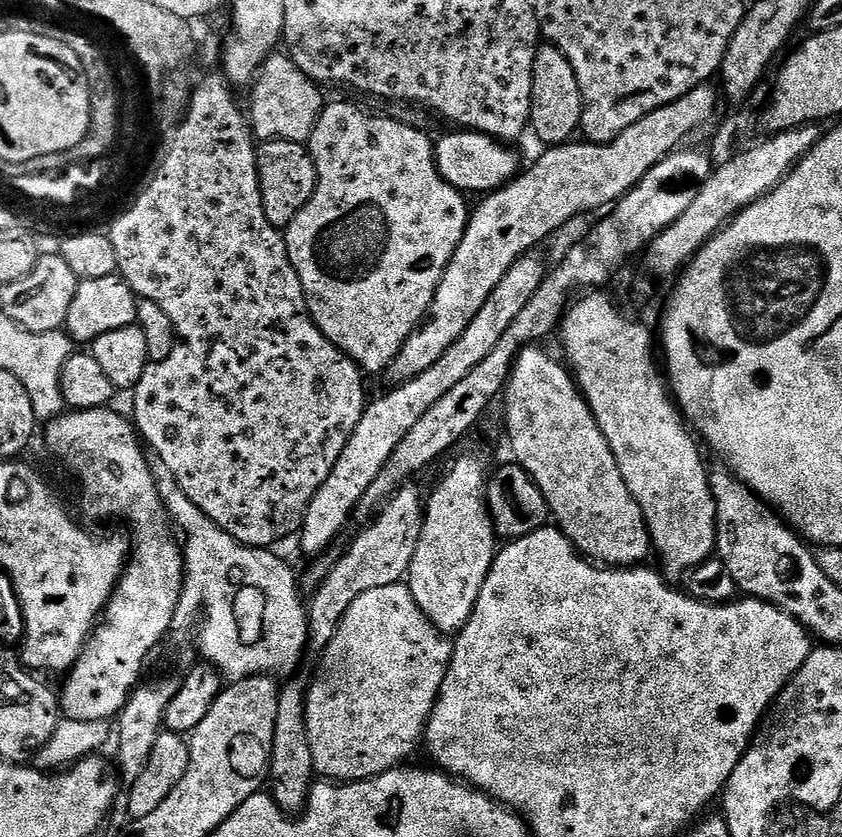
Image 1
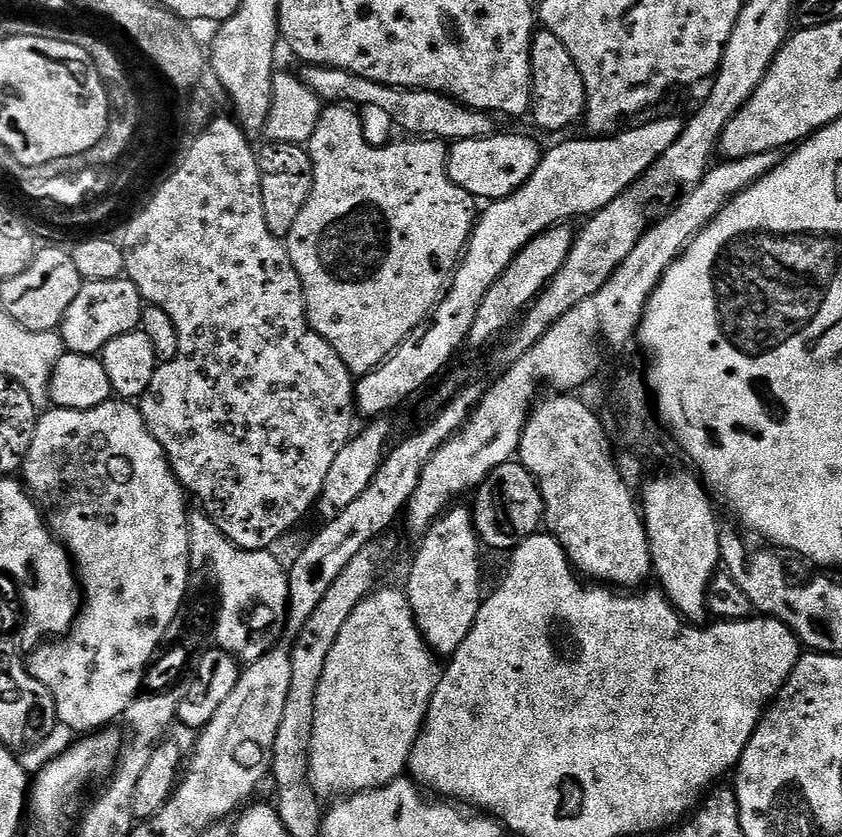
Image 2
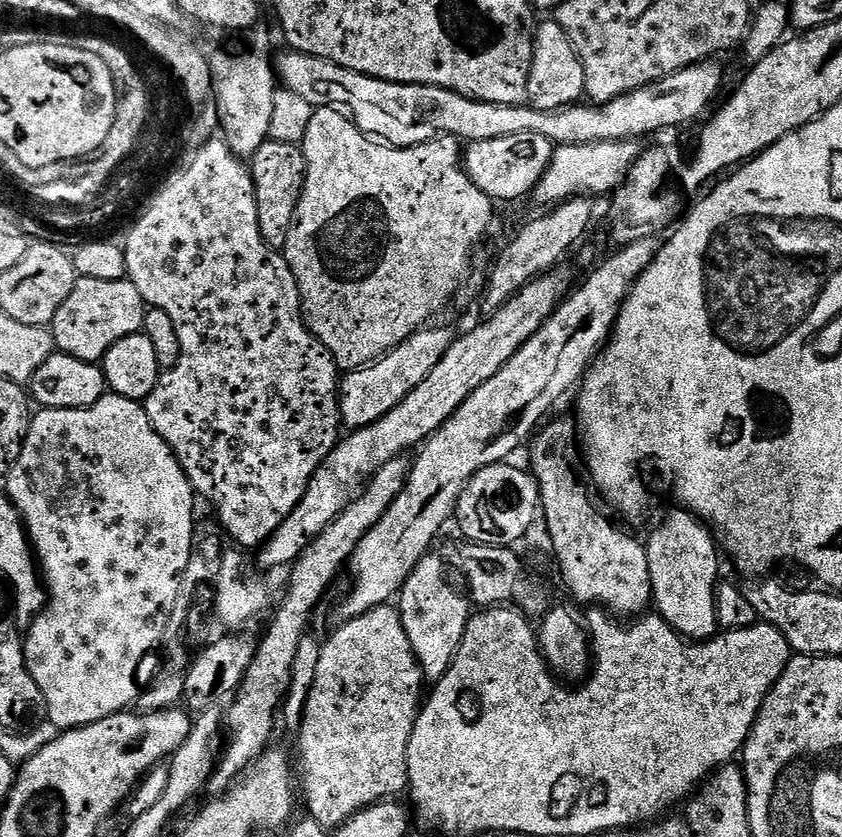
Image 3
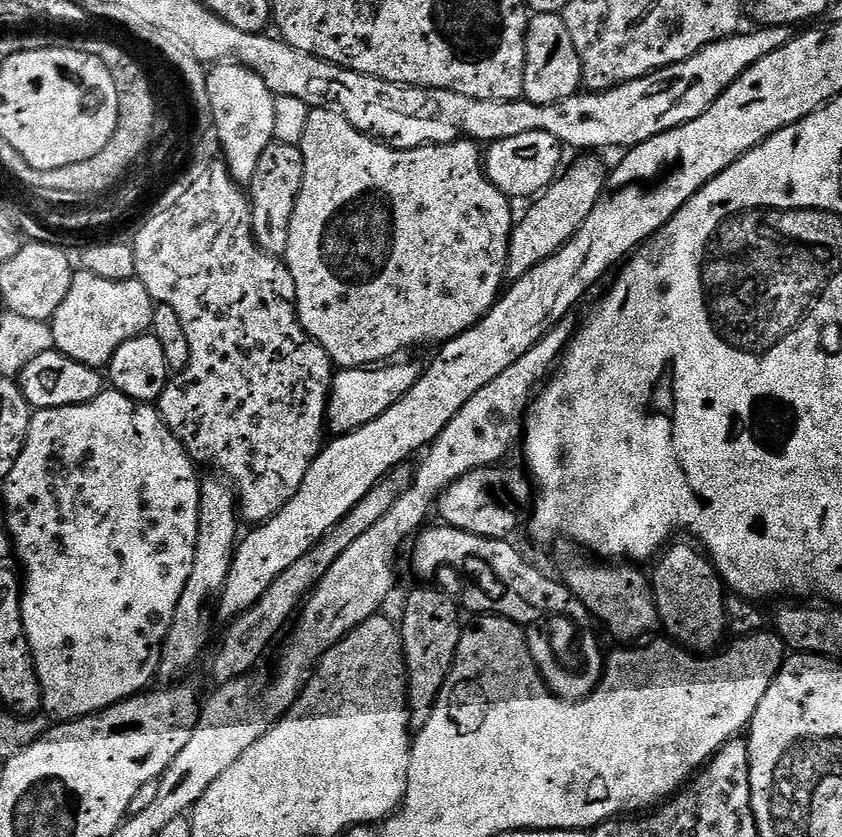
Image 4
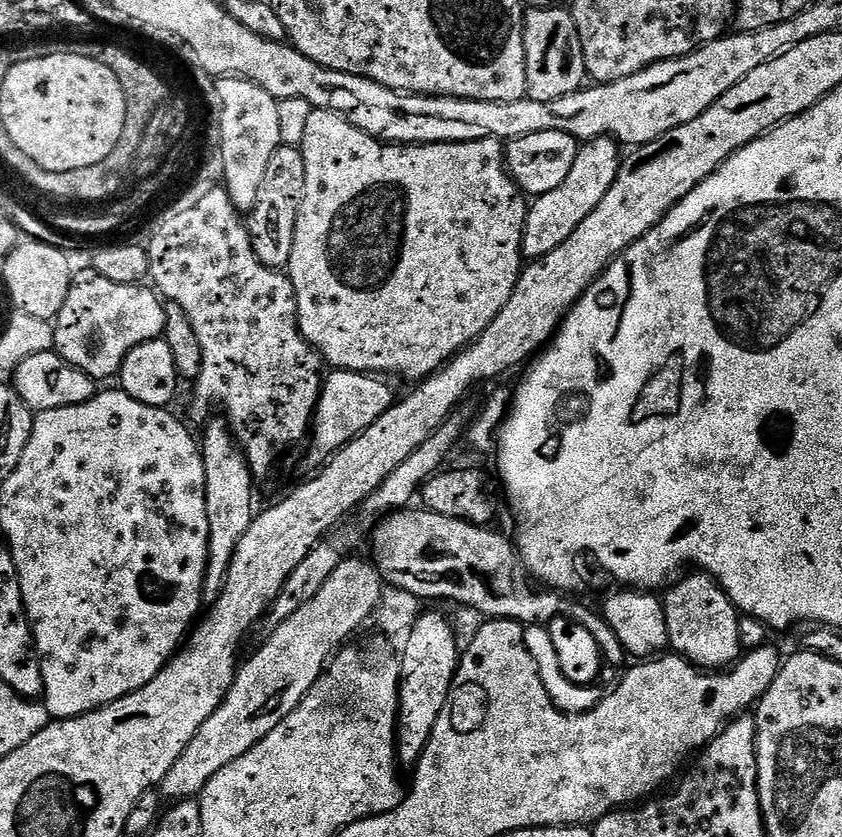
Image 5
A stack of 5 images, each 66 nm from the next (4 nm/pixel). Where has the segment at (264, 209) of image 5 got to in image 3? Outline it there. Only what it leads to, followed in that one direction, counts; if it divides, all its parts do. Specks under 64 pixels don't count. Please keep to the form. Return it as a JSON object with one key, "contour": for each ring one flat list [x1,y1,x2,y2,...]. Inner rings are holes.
{"contour":[[265,140,263,146,250,157,252,181,258,202,258,226,266,242,273,246,282,246,290,234,290,226,296,217,298,202,306,182,306,158,300,144]]}

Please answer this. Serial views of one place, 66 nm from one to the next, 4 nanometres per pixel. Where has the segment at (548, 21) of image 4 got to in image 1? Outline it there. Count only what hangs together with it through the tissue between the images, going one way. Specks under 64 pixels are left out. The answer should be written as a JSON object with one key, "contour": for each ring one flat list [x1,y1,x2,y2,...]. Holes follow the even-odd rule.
{"contour":[[541,43,536,49,534,58,534,74,532,75,532,119,531,131,536,131,538,139,544,146,566,144,573,139,572,135,580,132,580,119,582,118,582,90,578,90,578,78,574,74,574,66,552,44]]}

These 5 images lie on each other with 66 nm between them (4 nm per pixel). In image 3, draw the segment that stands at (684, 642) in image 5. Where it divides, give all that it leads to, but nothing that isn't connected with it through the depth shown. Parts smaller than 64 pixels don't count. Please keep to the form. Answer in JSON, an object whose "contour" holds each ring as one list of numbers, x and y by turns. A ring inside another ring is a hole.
{"contour":[[691,510,680,511,684,512,670,513,653,530,652,537,646,540,654,608,685,640,710,640,720,628,716,613,716,589,722,580,722,552,713,529,705,521]]}

